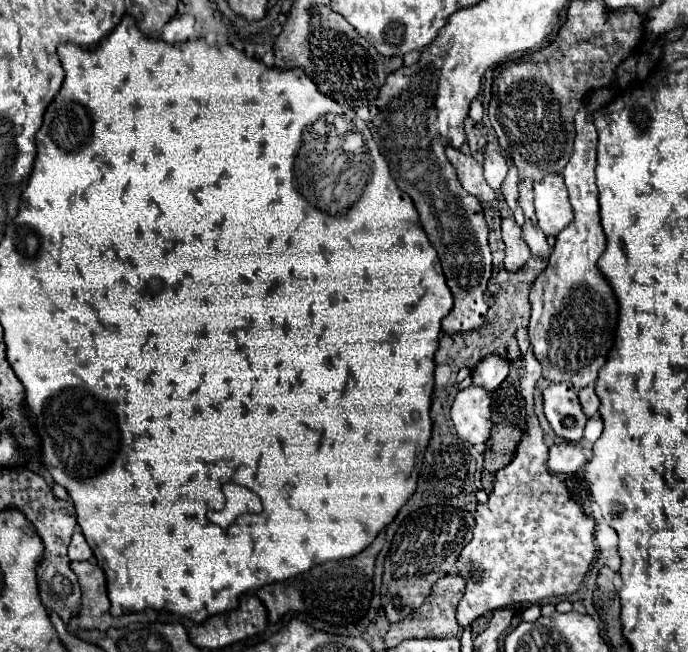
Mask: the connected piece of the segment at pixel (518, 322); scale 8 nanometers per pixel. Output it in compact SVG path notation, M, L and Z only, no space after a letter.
M484 208L484 220L490 228L488 242L490 242L490 250L492 250L492 278L490 278L486 294L484 294L490 310L488 310L488 318L482 324L482 328L464 332L464 334L442 334L434 362L448 364L454 372L464 368L464 364L478 364L488 354L498 354L502 358L520 358L520 348L516 344L516 330L528 324L528 318L530 318L528 294L530 294L530 288L532 288L536 276L546 268L546 262L548 262L548 258L532 256L522 270L508 272L504 268L504 242L500 238L500 212L494 208Z

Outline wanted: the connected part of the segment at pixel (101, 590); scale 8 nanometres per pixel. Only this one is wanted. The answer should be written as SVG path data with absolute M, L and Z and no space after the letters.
M94 560L70 562L70 568L78 576L80 588L82 588L82 612L68 626L72 634L76 632L76 628L88 628L88 630L96 628L100 632L106 632L108 628L120 628L130 622L140 622L144 618L142 614L126 614L120 618L114 618L110 614L106 578L102 568Z

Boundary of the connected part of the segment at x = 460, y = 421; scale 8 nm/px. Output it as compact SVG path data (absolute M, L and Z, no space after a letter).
M468 386L460 390L454 398L450 416L456 428L456 434L470 444L484 444L490 436L492 420L490 408L492 400L484 388Z

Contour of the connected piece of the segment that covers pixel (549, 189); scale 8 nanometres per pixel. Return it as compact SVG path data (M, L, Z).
M548 174L534 184L534 208L538 226L546 236L558 236L574 220L562 174Z

